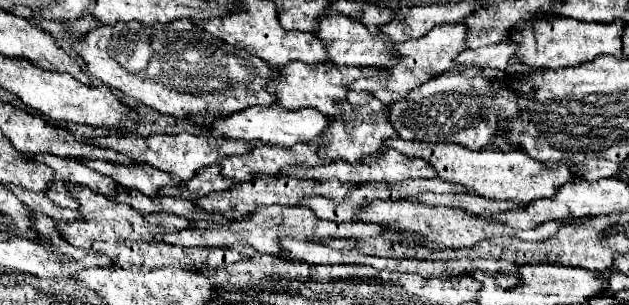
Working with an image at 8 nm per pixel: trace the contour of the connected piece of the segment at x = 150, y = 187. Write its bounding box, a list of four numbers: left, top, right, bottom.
[83,159,179,197]

